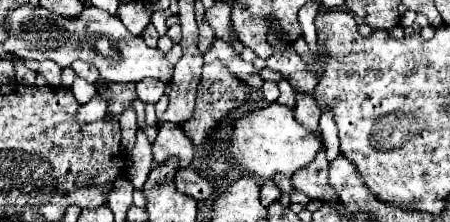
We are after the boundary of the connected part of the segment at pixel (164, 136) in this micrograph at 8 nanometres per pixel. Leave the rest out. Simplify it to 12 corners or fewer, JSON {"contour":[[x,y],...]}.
{"contour":[[164,123],[152,145],[158,165],[194,161],[194,145],[178,125]]}

